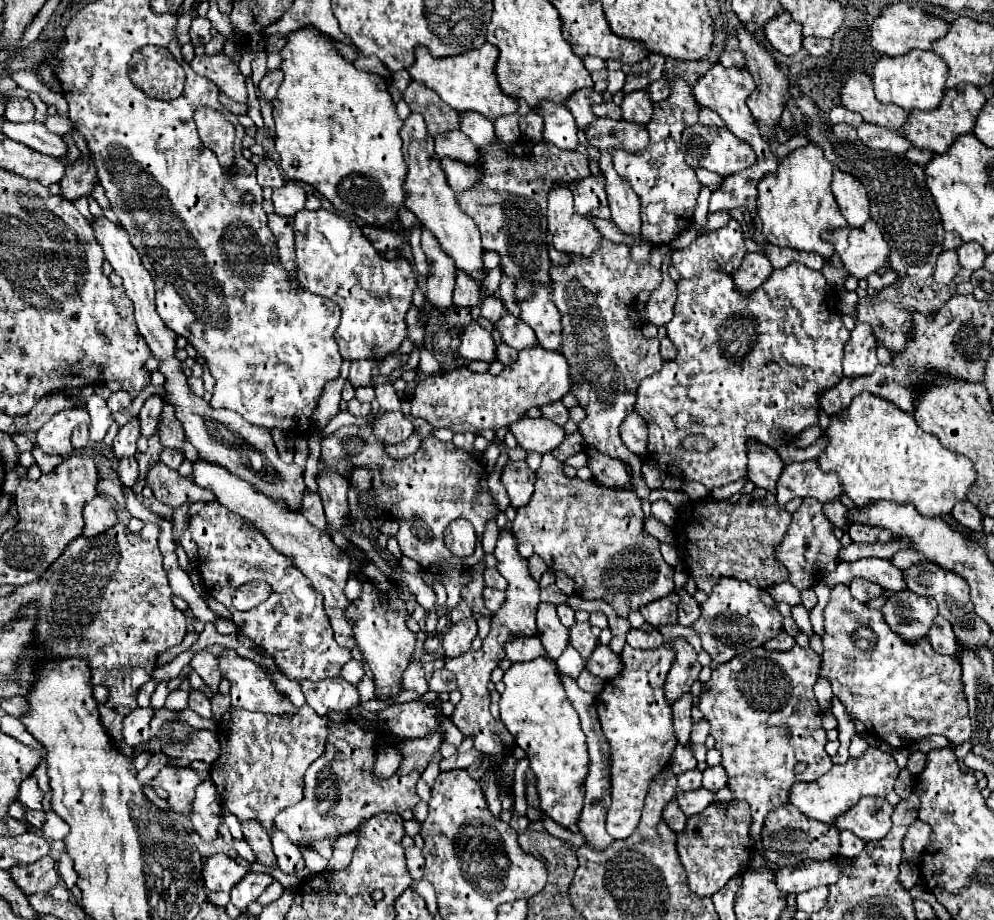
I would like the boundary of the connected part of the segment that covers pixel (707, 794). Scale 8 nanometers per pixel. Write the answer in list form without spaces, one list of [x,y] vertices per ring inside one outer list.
[[[698,788],[698,790],[692,790],[692,792],[678,792],[678,804],[680,804],[680,810],[686,814],[686,816],[694,816],[698,812],[702,812],[708,804],[714,802],[714,796],[710,790],[706,788]]]

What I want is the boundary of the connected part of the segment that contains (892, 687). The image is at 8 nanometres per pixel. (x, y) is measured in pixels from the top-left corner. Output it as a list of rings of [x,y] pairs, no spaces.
[[[834,586],[830,602],[824,608],[824,654],[820,676],[832,684],[834,696],[840,698],[846,712],[860,720],[866,730],[890,746],[902,746],[918,738],[932,734],[942,734],[954,744],[966,742],[970,738],[970,716],[966,698],[960,682],[960,666],[952,656],[942,656],[934,652],[930,642],[922,638],[918,644],[906,644],[898,634],[886,628],[880,610],[870,610],[868,606],[854,600],[848,586]]]

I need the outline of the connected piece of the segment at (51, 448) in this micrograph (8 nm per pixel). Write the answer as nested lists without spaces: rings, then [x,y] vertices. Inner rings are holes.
[[[72,408],[58,412],[52,416],[48,424],[44,424],[36,432],[36,442],[46,454],[58,454],[68,458],[72,454],[70,436],[78,424],[90,424],[90,414],[86,408]]]

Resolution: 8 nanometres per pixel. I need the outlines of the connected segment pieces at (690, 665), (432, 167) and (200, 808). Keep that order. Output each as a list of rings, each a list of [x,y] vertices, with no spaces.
[[[672,638],[670,646],[676,652],[676,660],[674,660],[674,664],[672,664],[670,672],[668,672],[664,692],[666,692],[668,702],[674,702],[684,692],[688,692],[690,686],[698,680],[698,674],[700,674],[702,666],[696,660],[696,652],[688,644],[686,638]]]
[[[410,114],[404,120],[400,136],[404,140],[404,160],[406,160],[406,168],[408,168],[408,174],[404,180],[404,192],[406,192],[404,206],[410,212],[414,212],[416,218],[420,220],[420,224],[438,238],[442,250],[454,260],[456,270],[462,270],[470,278],[480,282],[482,298],[488,298],[486,290],[482,288],[482,282],[488,274],[484,270],[484,260],[482,260],[484,248],[480,244],[478,226],[474,224],[474,220],[468,214],[464,214],[460,210],[454,192],[448,188],[444,170],[440,168],[440,158],[434,152],[434,138],[428,134],[424,118],[420,114]]]
[[[202,780],[202,784],[198,786],[188,818],[192,820],[194,830],[206,842],[212,842],[218,836],[218,826],[222,822],[220,800],[218,800],[218,790],[210,780]]]

